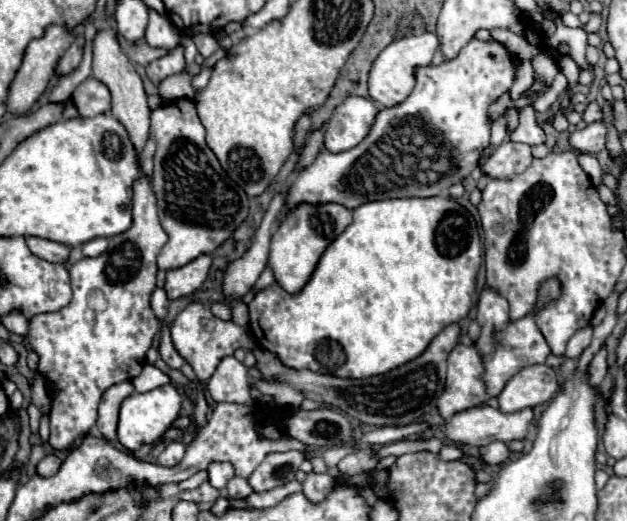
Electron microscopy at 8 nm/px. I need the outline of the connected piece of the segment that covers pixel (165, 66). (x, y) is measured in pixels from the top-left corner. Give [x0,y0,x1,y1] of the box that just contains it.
[146,46,186,84]

